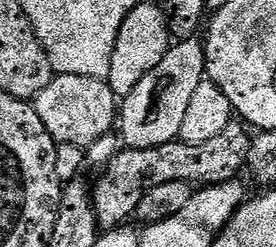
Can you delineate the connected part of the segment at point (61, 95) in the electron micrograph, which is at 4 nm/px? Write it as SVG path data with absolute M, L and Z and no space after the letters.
M56 74L34 99L38 120L53 142L91 147L103 134L113 133L118 122L118 97L103 78Z

